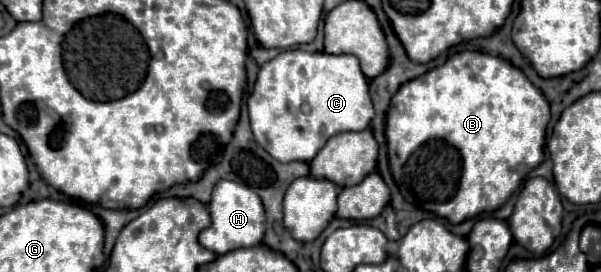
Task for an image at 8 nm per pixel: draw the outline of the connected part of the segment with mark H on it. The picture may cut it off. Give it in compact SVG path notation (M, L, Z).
M219 180L213 188L213 198L207 204L211 214L211 226L199 234L199 244L213 254L221 256L237 248L257 246L265 234L265 210L261 198L247 186L231 180Z

